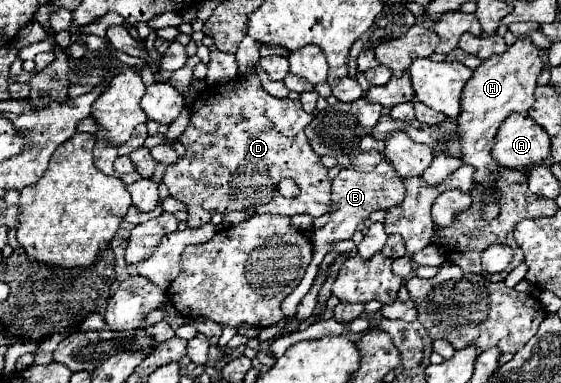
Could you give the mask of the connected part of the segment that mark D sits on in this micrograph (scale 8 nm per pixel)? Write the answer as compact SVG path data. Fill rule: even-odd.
M255 71L249 81L233 79L199 93L191 111L191 123L179 135L179 141L185 145L187 155L181 157L177 163L169 165L163 173L163 183L169 187L169 193L187 205L187 225L195 229L205 225L213 213L229 211L271 213L287 217L301 213L319 217L331 211L331 181L327 181L327 169L319 163L321 159L313 153L303 133L311 119L313 115L303 111L301 101L277 99L265 93L259 85L259 79L255 77ZM287 177L297 183L297 197L285 199L279 193L279 181Z

